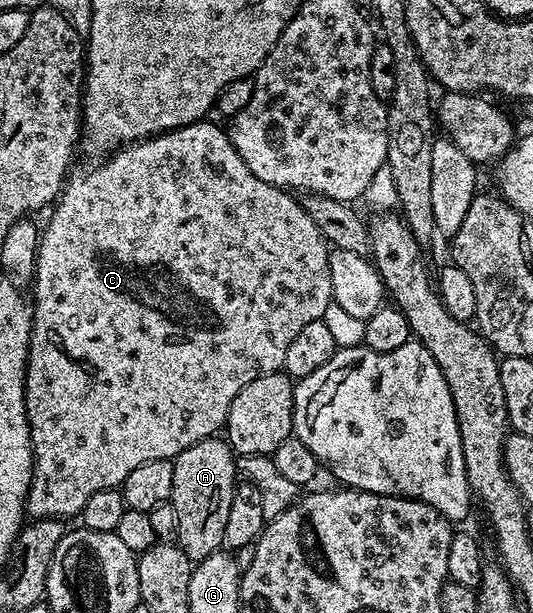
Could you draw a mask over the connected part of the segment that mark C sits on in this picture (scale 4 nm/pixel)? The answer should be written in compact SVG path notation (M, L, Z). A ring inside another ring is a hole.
M207 119L198 120L195 124L187 124L177 128L175 132L161 132L158 136L149 136L147 140L138 140L123 145L115 149L107 158L101 159L104 160L101 164L96 164L93 168L86 169L85 172L73 171L67 177L66 183L51 209L53 212L52 217L48 220L48 225L43 225L40 249L36 251L36 274L34 283L31 285L31 288L33 287L33 297L31 296L32 333L28 343L28 365L24 375L24 402L30 428L30 442L32 443L32 481L26 501L26 512L29 517L38 520L69 518L68 516L79 517L86 502L93 494L98 494L98 490L119 489L123 485L126 474L130 474L130 470L135 470L136 467L142 466L146 462L173 461L178 454L182 454L182 450L194 446L194 442L215 437L219 433L216 431L219 428L221 431L227 425L230 402L234 402L234 398L238 398L238 390L242 390L242 386L250 386L250 382L254 382L254 378L258 378L262 374L281 371L284 367L286 349L289 348L290 342L294 342L294 337L302 331L302 326L310 326L310 322L323 320L326 306L330 306L334 302L332 287L330 286L330 266L328 265L330 245L318 230L318 226L314 226L312 215L301 206L299 199L291 191L270 186L266 182L262 182L262 178L254 178L254 174L250 174L250 166L246 166L246 162L242 162L242 154L238 154L238 150L234 150L227 131L223 127L219 128L216 124L208 123Z

